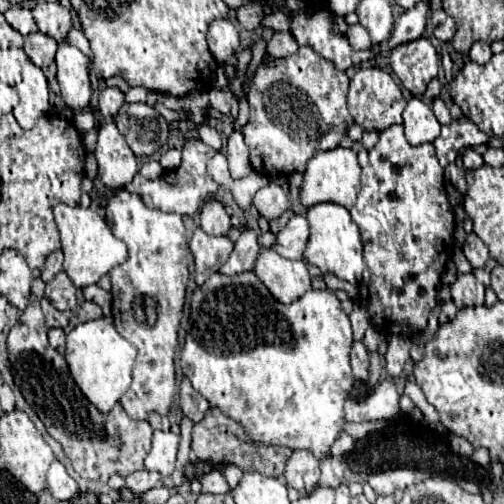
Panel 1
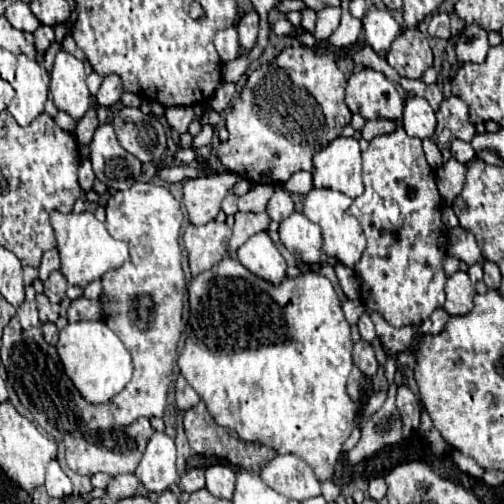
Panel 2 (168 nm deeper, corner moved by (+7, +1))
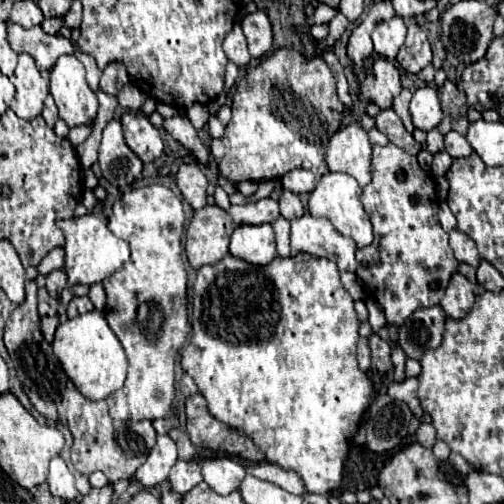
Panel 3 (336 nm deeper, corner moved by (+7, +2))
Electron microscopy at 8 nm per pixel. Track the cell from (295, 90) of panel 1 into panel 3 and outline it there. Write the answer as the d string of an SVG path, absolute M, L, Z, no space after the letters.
M279 49L255 69L249 69L247 75L237 83L237 91L233 95L233 119L225 127L225 135L221 139L211 141L211 155L219 167L221 177L231 181L233 185L241 181L269 181L269 179L281 179L291 169L309 169L317 177L325 175L327 163L325 163L325 147L329 139L335 135L341 123L343 103L337 97L335 89L335 77L329 65L315 57L311 61L305 61L303 53L295 49Z

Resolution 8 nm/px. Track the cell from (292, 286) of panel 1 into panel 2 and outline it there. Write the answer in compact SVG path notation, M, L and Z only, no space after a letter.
M259 232L251 236L237 250L237 258L255 276L269 280L271 284L281 284L281 280L287 278L287 262L279 254L267 232Z

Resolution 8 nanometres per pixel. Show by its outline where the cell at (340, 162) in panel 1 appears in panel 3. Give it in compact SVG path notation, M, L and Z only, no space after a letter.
M351 123L339 129L325 151L329 171L353 175L361 187L371 181L371 143L361 123Z

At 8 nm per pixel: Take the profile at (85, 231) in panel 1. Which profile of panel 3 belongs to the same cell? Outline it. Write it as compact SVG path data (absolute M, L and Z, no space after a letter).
M87 213L83 217L61 219L61 221L57 221L57 227L65 235L65 273L69 277L69 285L101 283L129 259L127 243L123 239L115 237L107 229L107 221L95 217L93 213Z

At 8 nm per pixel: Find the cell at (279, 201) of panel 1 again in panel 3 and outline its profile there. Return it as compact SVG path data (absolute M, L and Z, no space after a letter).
M283 189L283 195L279 199L279 205L281 205L281 215L285 219L289 219L289 221L293 221L293 219L297 219L297 217L301 217L305 213L303 203L299 201L299 197L295 193L287 191L287 189Z

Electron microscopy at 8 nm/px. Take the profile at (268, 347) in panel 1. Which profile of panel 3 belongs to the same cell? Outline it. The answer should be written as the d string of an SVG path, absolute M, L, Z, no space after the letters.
M301 253L295 257L277 255L271 263L263 265L263 267L251 267L251 263L241 263L241 259L237 259L233 255L225 255L221 261L205 265L197 271L197 281L193 285L193 293L195 293L193 295L193 299L195 299L193 301L193 305L195 305L193 307L193 335L191 335L189 345L181 353L181 365L183 365L185 373L197 383L203 397L207 399L207 407L209 407L211 415L229 427L245 431L253 439L253 443L257 443L257 447L261 447L261 451L265 453L265 459L269 463L279 465L281 469L291 469L291 471L299 473L301 481L305 483L307 495L311 495L311 493L327 495L327 493L335 491L343 479L343 463L347 459L349 445L357 433L361 415L367 409L371 393L373 393L373 385L371 385L369 377L357 365L359 319L353 309L351 295L341 285L337 265L325 257L317 259L313 255Z

